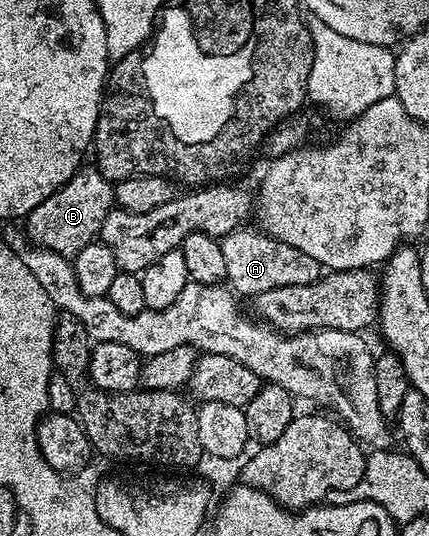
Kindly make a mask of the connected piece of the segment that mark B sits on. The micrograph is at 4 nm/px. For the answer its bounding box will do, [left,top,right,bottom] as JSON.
[23,165,115,259]

